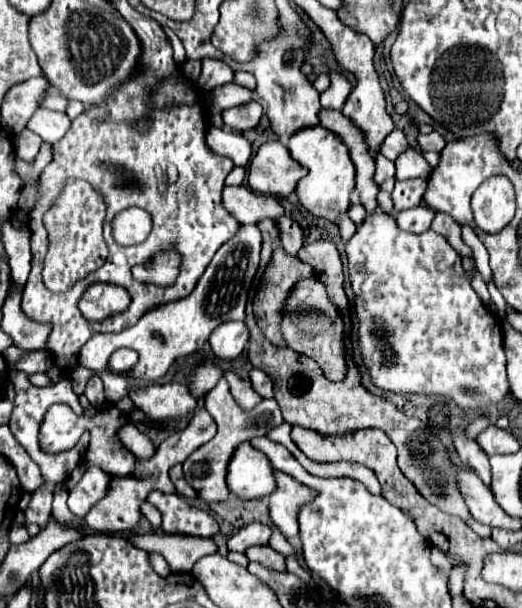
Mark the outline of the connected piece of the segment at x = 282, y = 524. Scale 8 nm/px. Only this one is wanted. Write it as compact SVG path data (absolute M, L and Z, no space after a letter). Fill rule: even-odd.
M278 471L276 483L278 489L274 491L274 495L270 495L270 517L282 534L291 539L299 532L298 505L302 505L302 501L312 501L314 493L310 493L310 489L302 487L292 477L286 477Z

